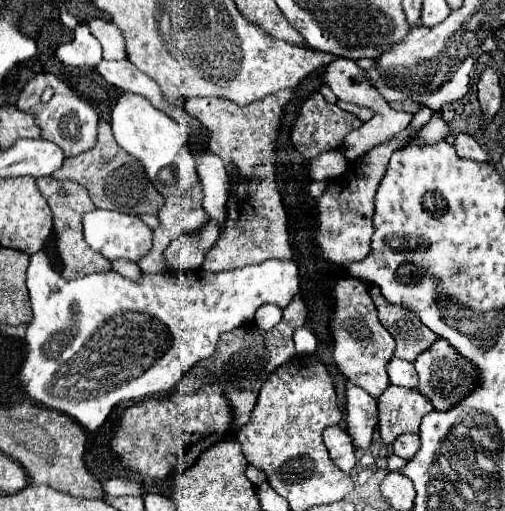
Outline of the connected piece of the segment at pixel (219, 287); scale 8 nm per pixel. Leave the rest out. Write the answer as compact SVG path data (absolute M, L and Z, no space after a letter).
M43 249L29 257L27 289L33 319L25 335L27 359L19 369L19 383L31 401L69 415L89 431L101 427L111 409L119 403L155 395L175 395L181 377L199 361L213 355L221 333L251 323L255 311L265 303L279 305L281 309L287 307L299 291L297 265L293 261L283 263L275 259L221 273L207 273L201 269L181 273L141 273L137 281L131 281L115 271L99 271L71 281L51 265L51 259Z

